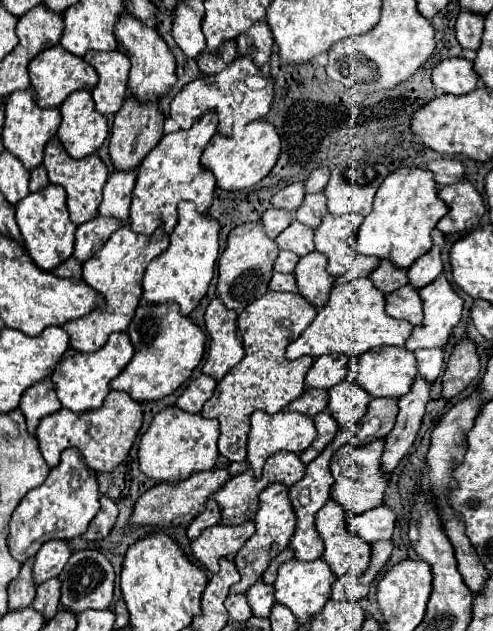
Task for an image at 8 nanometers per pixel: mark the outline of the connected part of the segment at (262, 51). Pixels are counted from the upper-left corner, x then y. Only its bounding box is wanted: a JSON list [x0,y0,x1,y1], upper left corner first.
[246,21,274,67]

